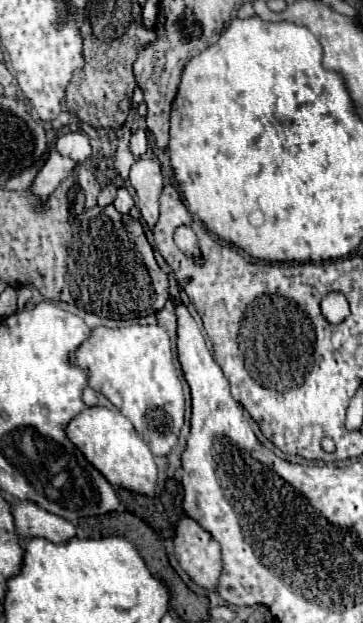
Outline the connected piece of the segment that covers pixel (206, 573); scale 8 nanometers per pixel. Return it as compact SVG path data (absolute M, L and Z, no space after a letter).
M183 517L177 525L175 557L191 581L207 591L217 589L223 571L221 547L205 529L199 527L197 521L189 517Z

